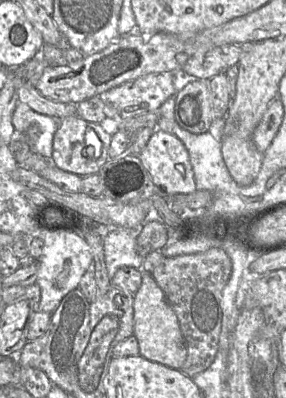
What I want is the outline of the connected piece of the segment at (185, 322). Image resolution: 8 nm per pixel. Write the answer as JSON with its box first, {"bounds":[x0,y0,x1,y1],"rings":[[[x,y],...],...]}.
{"bounds":[151,248,231,377],"rings":[[[220,248],[166,257],[151,272],[177,316],[187,347],[187,357],[180,370],[189,377],[205,371],[216,358],[223,321],[222,291],[231,273],[231,260]]]}

